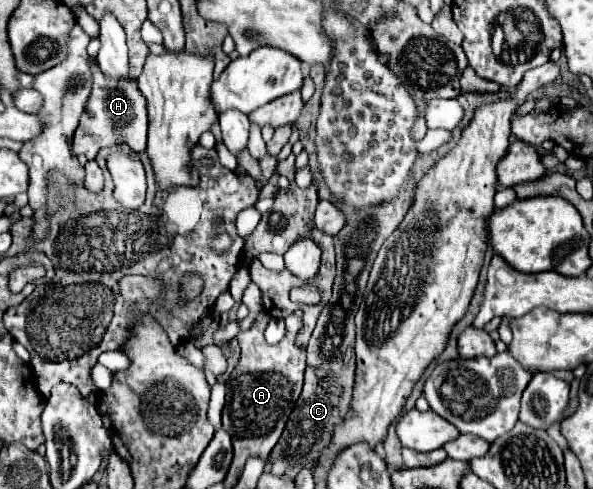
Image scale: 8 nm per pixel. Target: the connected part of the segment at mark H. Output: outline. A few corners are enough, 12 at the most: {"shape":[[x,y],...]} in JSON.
{"shape":[[91,60],[93,92],[73,154],[93,160],[125,142],[145,150],[147,110],[135,80]]}

